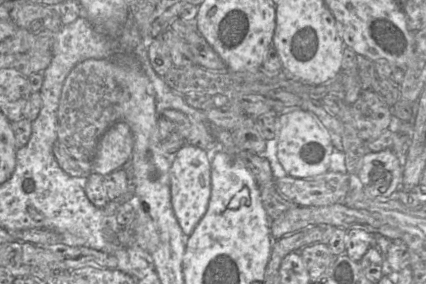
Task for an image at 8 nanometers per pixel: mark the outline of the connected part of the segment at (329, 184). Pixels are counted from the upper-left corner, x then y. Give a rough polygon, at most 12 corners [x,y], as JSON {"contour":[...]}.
{"contour":[[348,173],[286,175],[275,187],[298,206],[344,202]]}

